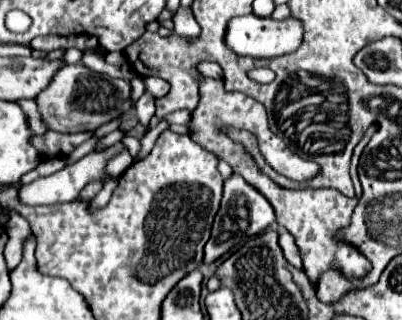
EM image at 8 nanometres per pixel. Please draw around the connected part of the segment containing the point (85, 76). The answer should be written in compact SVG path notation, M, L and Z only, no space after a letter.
M63 65L49 83L49 87L43 89L43 93L35 97L35 101L41 119L49 131L77 133L77 131L93 131L119 115L127 115L131 111L129 97L131 85L123 79L111 79L93 73L85 65Z

